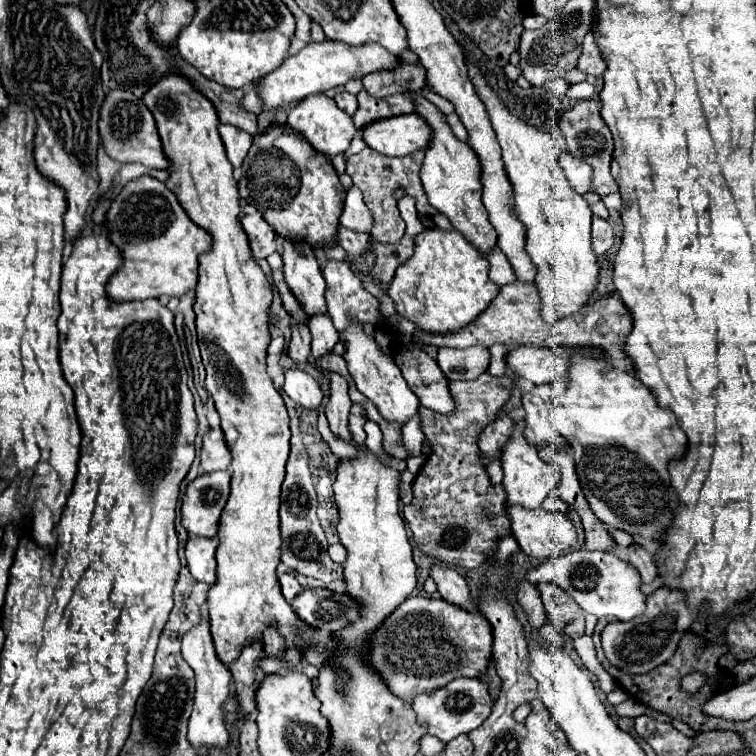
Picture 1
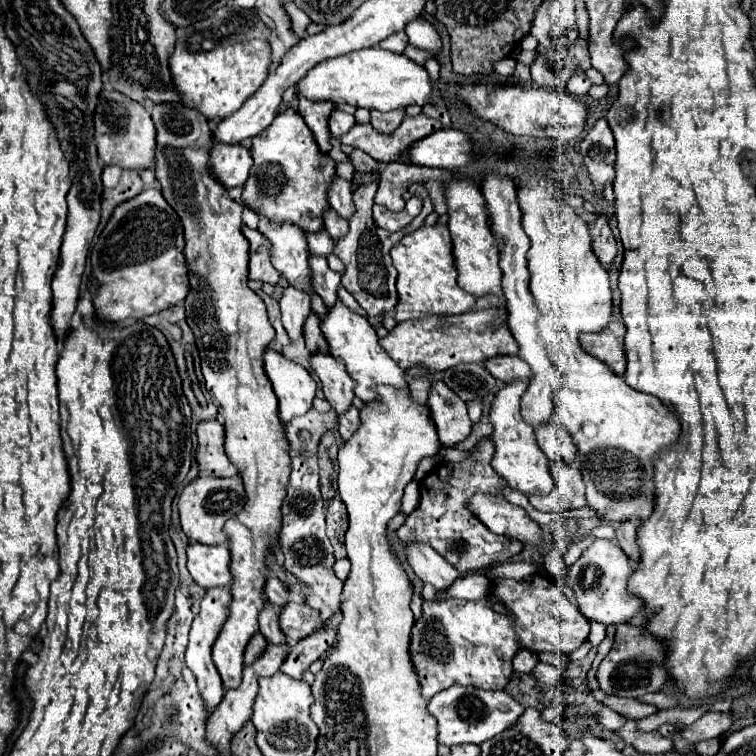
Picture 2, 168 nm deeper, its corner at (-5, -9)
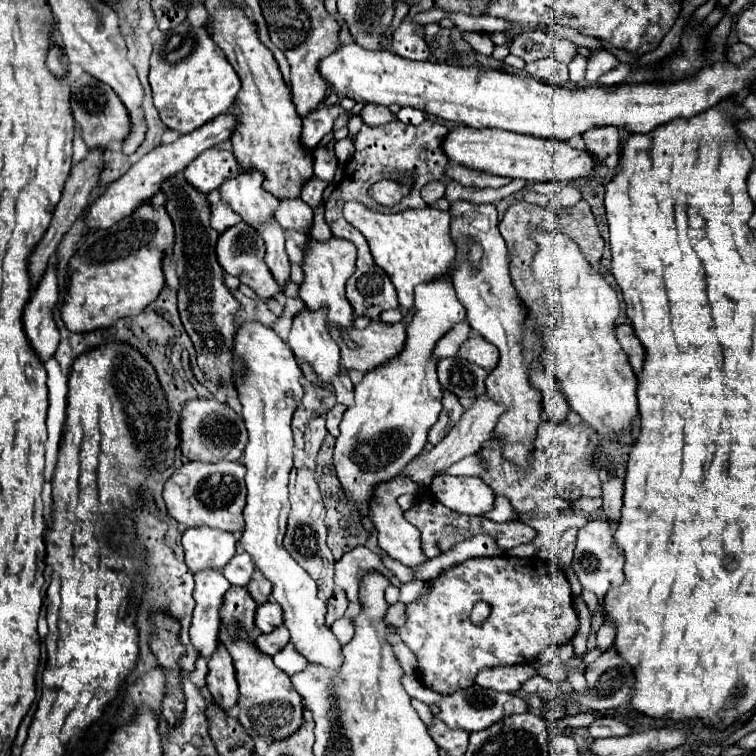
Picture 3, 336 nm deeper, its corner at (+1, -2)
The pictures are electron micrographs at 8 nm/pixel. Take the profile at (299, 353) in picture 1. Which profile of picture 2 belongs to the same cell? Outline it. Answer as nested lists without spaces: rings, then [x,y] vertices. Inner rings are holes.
[[[287,286],[279,304],[281,304],[281,314],[283,314],[283,326],[289,338],[301,340],[305,320],[311,314],[311,296],[307,296],[305,292],[293,286]]]

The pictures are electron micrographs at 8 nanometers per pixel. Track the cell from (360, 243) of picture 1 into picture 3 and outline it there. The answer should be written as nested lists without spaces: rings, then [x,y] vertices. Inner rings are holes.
[[[311,177],[309,181],[305,181],[303,183],[303,189],[301,189],[301,199],[311,207],[311,209],[315,209],[319,203],[321,203],[321,199],[323,199],[323,191],[325,191],[325,187],[327,187],[329,183],[325,183],[325,181],[319,181],[319,177]]]

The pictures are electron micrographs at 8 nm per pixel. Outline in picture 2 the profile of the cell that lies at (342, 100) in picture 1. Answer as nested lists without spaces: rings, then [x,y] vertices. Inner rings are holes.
[[[335,110],[329,118],[329,130],[333,138],[339,138],[341,134],[345,134],[351,126],[355,124],[355,116],[353,114],[345,114],[341,110]]]

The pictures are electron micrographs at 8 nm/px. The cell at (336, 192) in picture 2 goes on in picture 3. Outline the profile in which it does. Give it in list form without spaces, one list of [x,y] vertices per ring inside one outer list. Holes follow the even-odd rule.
[[[319,145],[315,151],[313,151],[313,171],[319,179],[325,179],[325,181],[331,181],[333,179],[333,173],[335,173],[335,167],[337,167],[337,157],[333,151],[327,149],[327,145]]]

